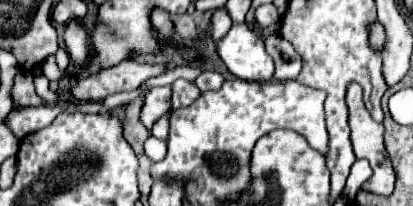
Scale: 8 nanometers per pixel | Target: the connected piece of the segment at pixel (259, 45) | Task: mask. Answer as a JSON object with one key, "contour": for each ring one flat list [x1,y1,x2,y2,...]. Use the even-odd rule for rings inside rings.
{"contour":[[280,19,268,27,258,23,232,23,230,31,218,41,218,55,228,71,246,81,270,81,274,61,264,49,264,37,276,35]]}

